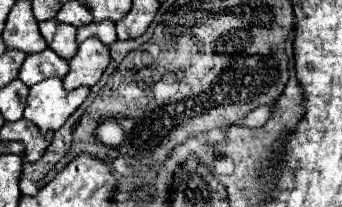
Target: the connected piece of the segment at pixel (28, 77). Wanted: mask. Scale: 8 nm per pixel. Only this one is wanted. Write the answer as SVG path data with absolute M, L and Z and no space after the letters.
M52 49L32 53L26 57L20 69L20 79L32 87L48 77L64 77L68 73L68 61L56 55Z

